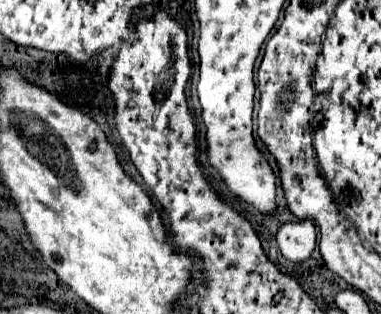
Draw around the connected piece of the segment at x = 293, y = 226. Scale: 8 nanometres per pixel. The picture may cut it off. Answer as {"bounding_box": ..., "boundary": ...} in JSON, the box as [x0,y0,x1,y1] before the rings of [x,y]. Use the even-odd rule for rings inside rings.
{"bounding_box":[277,223,315,261],"boundary":[[[281,223],[277,229],[277,247],[289,261],[305,261],[315,249],[315,225],[313,223]]]}

